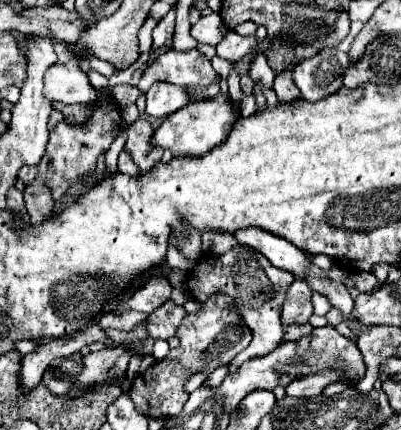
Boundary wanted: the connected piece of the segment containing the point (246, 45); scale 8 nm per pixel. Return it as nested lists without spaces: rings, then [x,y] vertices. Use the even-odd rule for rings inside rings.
[[[229,30],[223,40],[215,46],[215,54],[223,60],[229,62],[237,62],[241,60],[245,54],[249,54],[253,48],[257,48],[259,52],[265,52],[265,46],[269,46],[269,38],[263,42],[257,42],[253,36],[251,38],[243,38],[239,34],[235,34],[233,30]]]

